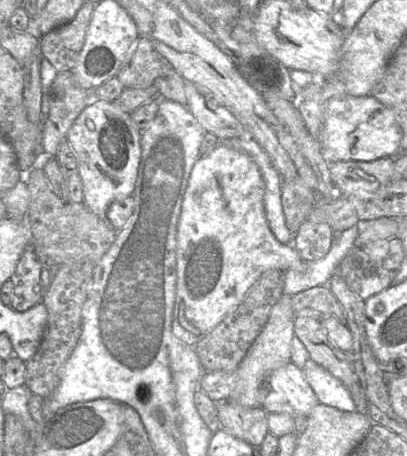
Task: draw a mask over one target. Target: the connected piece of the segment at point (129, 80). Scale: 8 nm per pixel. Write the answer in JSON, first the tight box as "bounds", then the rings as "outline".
{"bounds":[116,36,165,88],"outline":[[[140,36],[128,62],[116,77],[125,88],[148,88],[165,66],[165,59],[147,38]]]}

